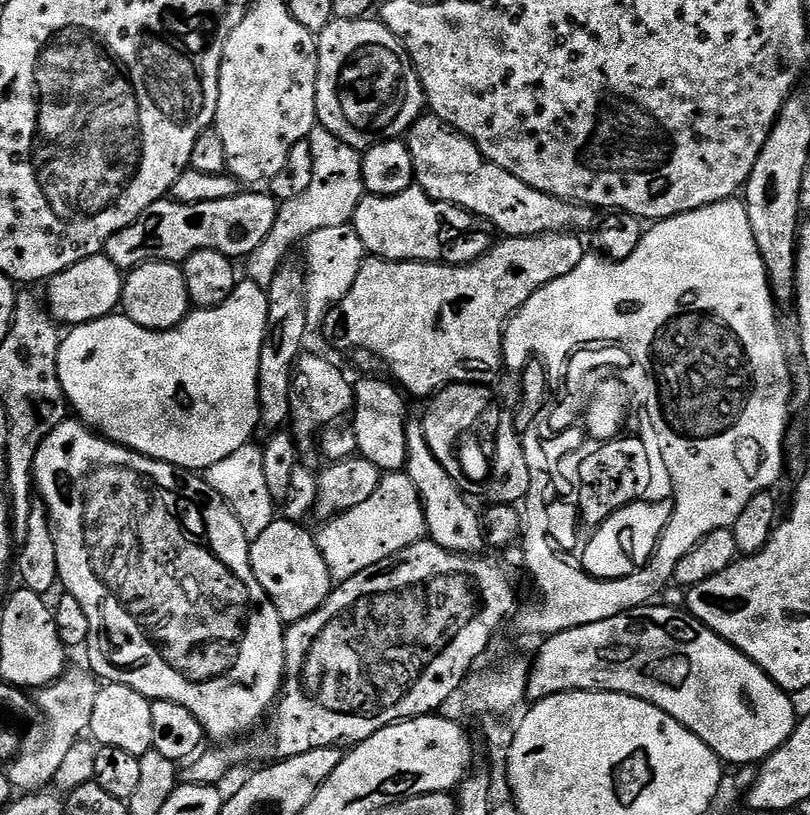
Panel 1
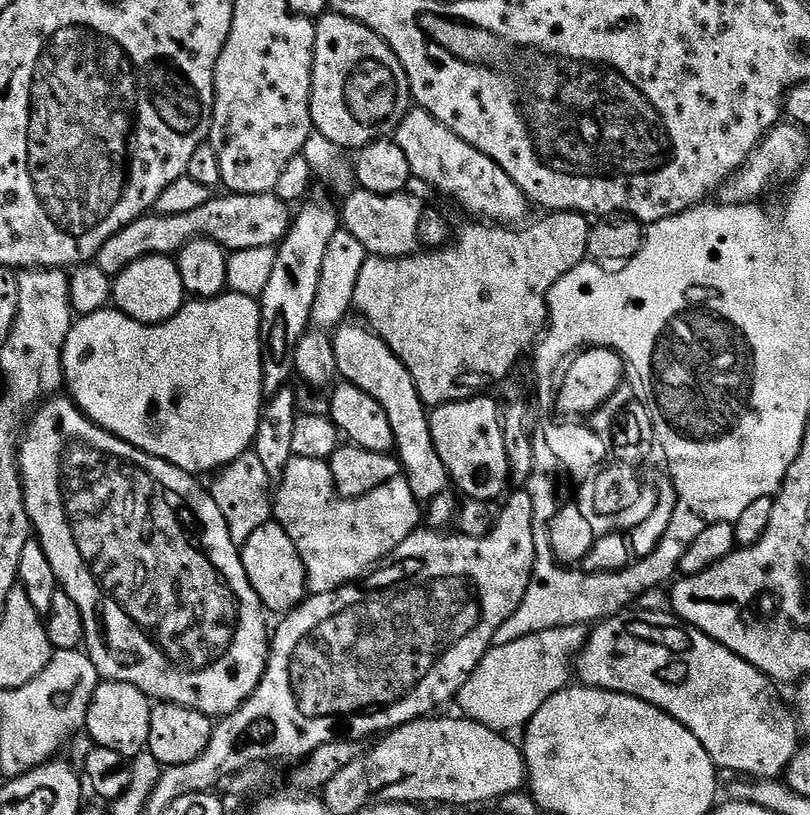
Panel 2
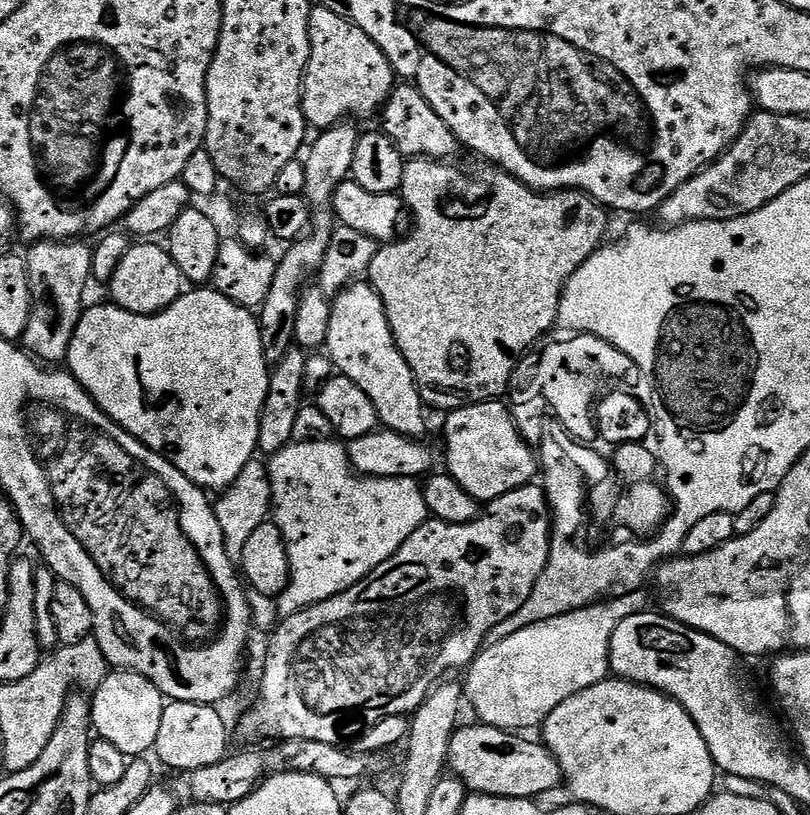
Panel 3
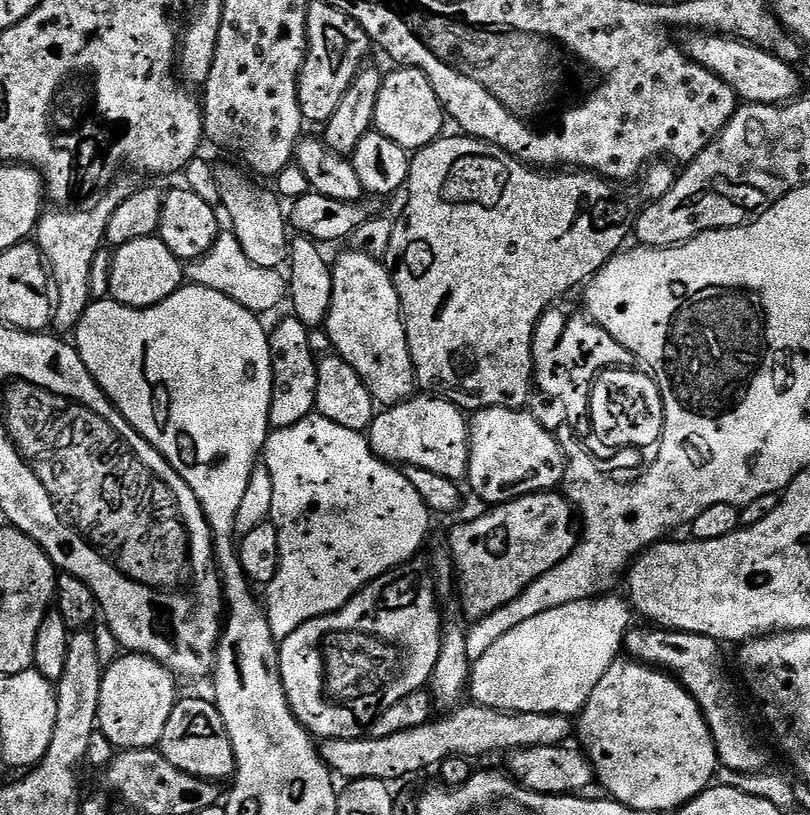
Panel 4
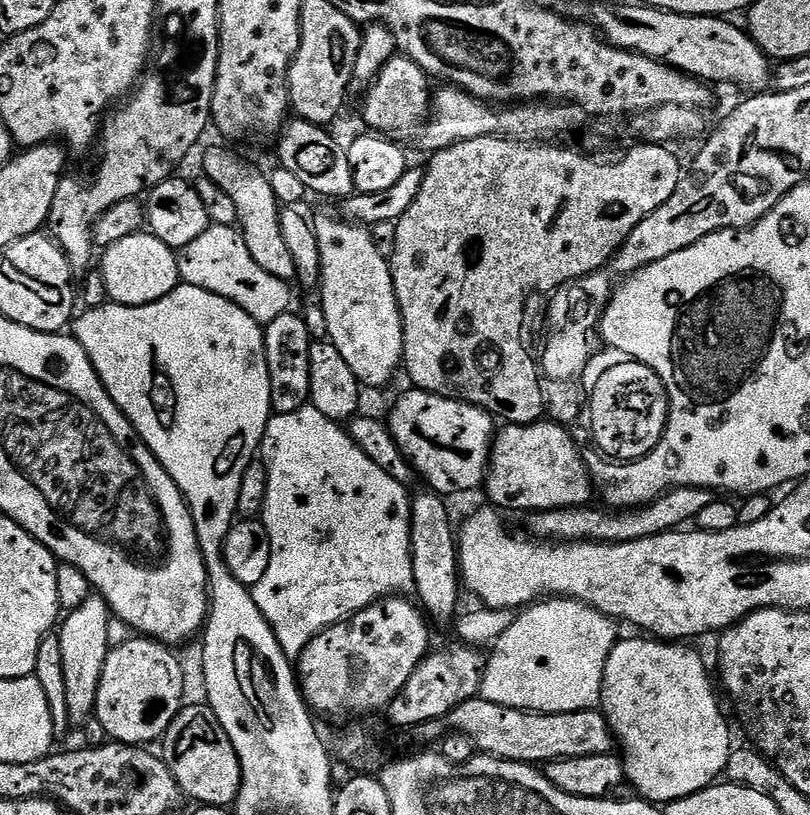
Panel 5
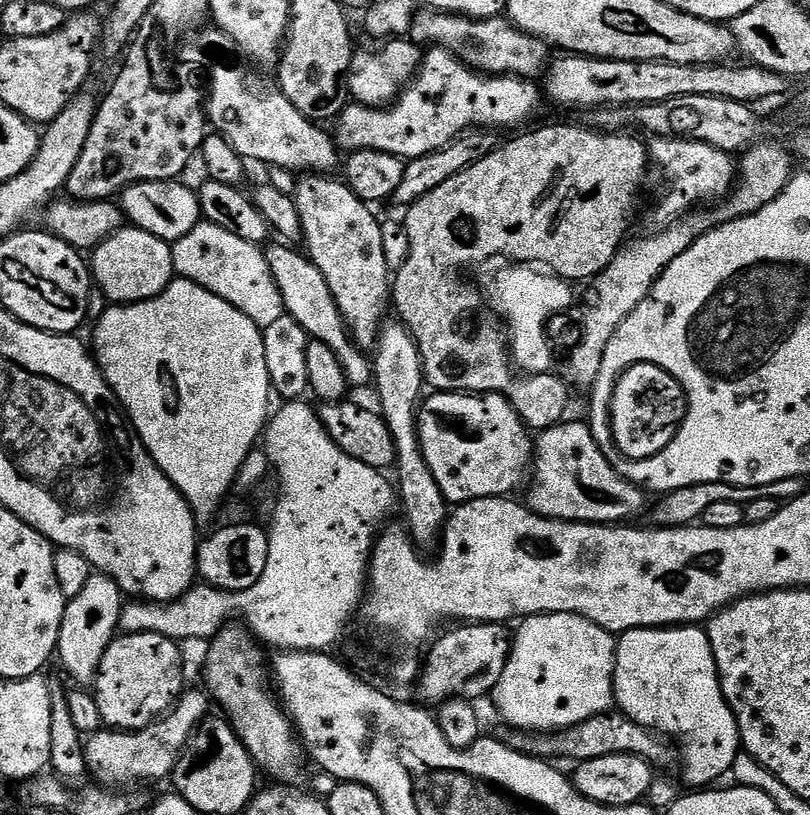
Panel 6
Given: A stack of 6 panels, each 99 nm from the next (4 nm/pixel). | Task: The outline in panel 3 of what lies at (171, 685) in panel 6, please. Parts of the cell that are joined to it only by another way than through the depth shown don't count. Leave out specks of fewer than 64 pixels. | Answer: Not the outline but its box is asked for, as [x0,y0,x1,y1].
[91,670,166,758]

